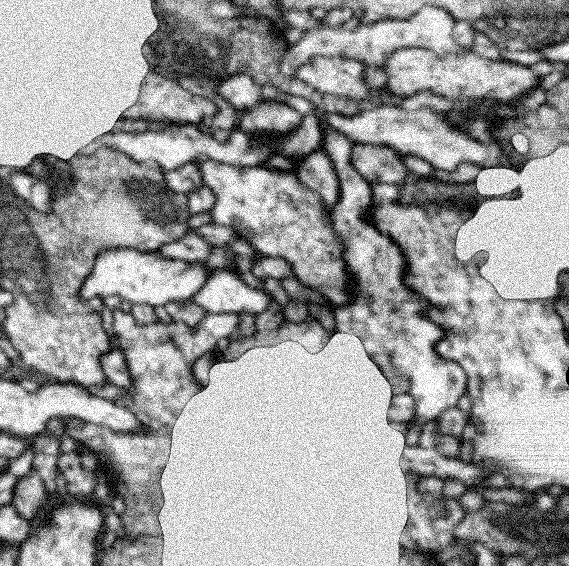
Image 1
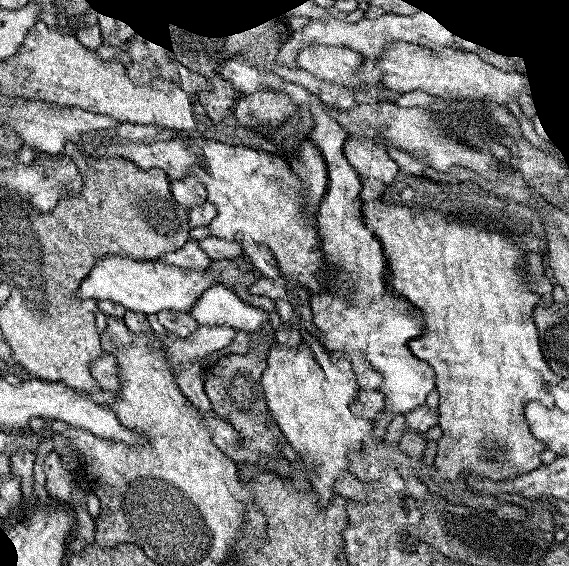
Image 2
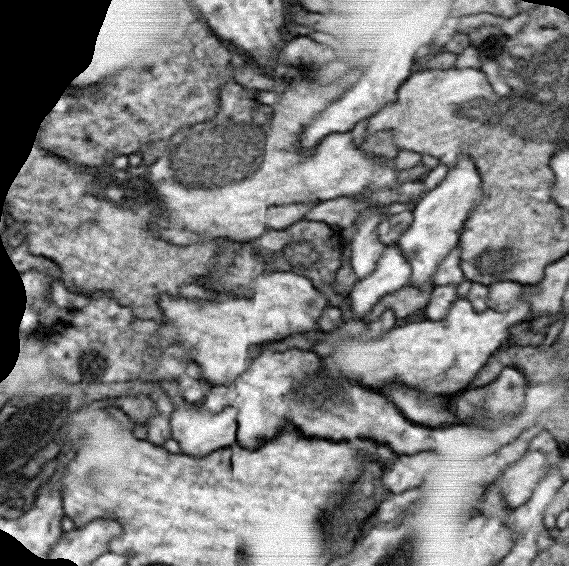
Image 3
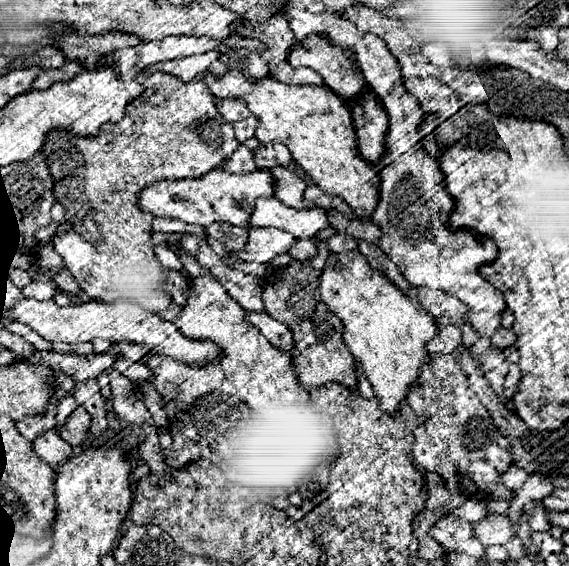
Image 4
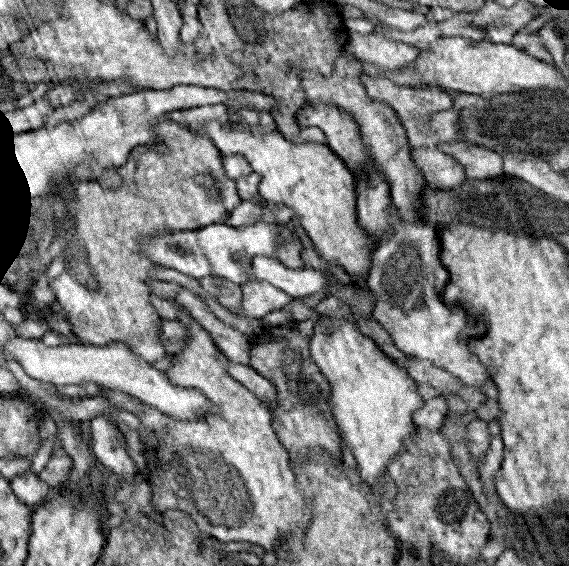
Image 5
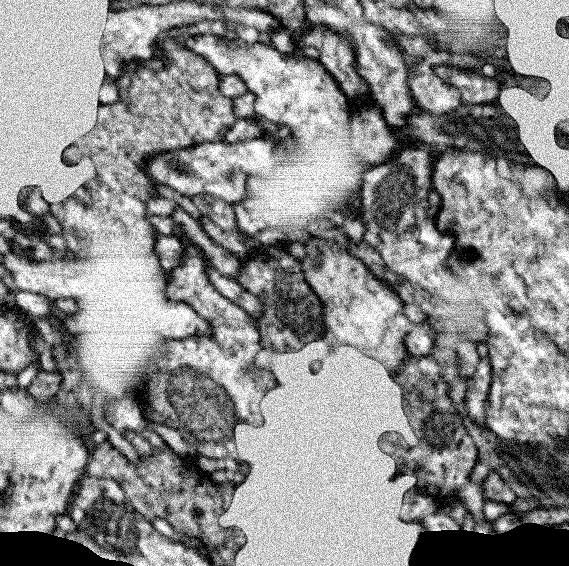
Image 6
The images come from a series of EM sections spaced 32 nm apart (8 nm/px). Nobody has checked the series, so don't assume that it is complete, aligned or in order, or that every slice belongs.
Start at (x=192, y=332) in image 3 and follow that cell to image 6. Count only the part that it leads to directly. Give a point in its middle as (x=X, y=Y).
(x=366, y=328)

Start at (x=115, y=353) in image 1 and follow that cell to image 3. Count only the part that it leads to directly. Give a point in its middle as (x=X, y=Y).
(x=380, y=148)

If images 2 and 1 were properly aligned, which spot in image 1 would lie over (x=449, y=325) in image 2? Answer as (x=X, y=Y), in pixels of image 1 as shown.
(x=474, y=323)

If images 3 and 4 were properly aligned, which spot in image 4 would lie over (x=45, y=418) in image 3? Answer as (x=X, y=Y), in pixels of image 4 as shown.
(x=550, y=445)

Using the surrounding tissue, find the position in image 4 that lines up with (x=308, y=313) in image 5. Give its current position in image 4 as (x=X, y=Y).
(x=316, y=252)

